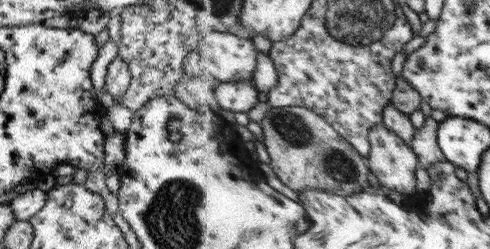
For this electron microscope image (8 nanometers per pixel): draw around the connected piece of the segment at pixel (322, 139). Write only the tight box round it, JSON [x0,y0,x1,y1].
[262,106,371,197]

